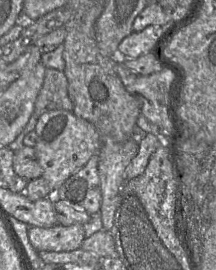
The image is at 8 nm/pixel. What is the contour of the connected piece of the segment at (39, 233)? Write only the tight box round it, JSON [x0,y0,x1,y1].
[29,224,85,252]

